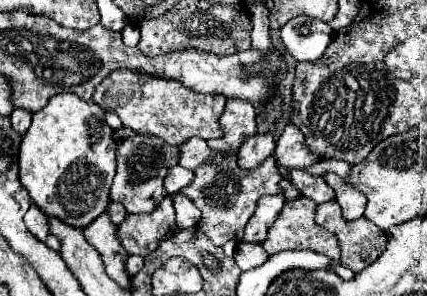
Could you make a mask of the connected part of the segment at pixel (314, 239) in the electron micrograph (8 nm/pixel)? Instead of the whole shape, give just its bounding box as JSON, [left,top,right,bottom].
[262,197,340,265]

